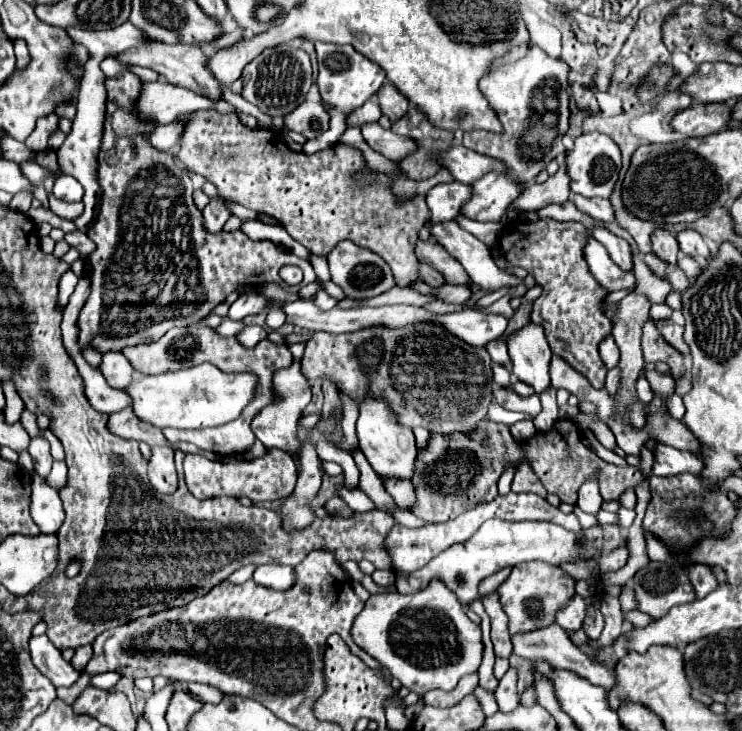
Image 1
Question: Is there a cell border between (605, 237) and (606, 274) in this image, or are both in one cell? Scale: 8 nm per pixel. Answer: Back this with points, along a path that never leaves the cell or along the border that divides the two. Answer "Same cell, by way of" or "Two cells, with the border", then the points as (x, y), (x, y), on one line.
Two cells, with the border (592, 234), (595, 240), (598, 240), (605, 246), (611, 260), (621, 270), (625, 272), (633, 271)

